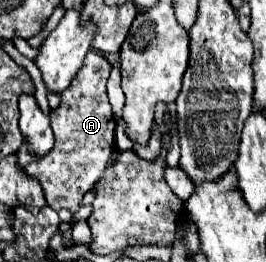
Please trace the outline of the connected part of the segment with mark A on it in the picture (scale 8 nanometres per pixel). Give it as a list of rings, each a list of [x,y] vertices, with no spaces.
[[[89,51],[79,75],[71,87],[61,93],[61,105],[51,111],[51,129],[55,133],[55,147],[39,161],[25,165],[25,173],[39,181],[47,205],[55,211],[69,209],[73,219],[81,207],[83,195],[103,177],[109,155],[115,149],[115,119],[107,101],[107,79],[111,65],[97,51]]]

